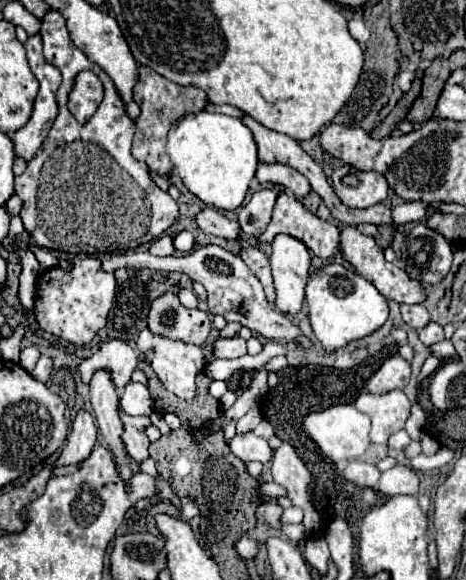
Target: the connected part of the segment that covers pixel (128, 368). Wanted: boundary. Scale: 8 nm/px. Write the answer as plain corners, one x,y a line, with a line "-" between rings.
114,339
114,341
108,341
104,343
98,353
94,353
92,357
84,359
76,371
78,371
78,377
82,383
90,383
92,379
92,373
98,371
100,367
106,367
112,371
112,379
116,383
118,389
124,389
128,383
130,383
130,377
132,373
138,369
138,357
136,357
136,351
120,341
120,339

